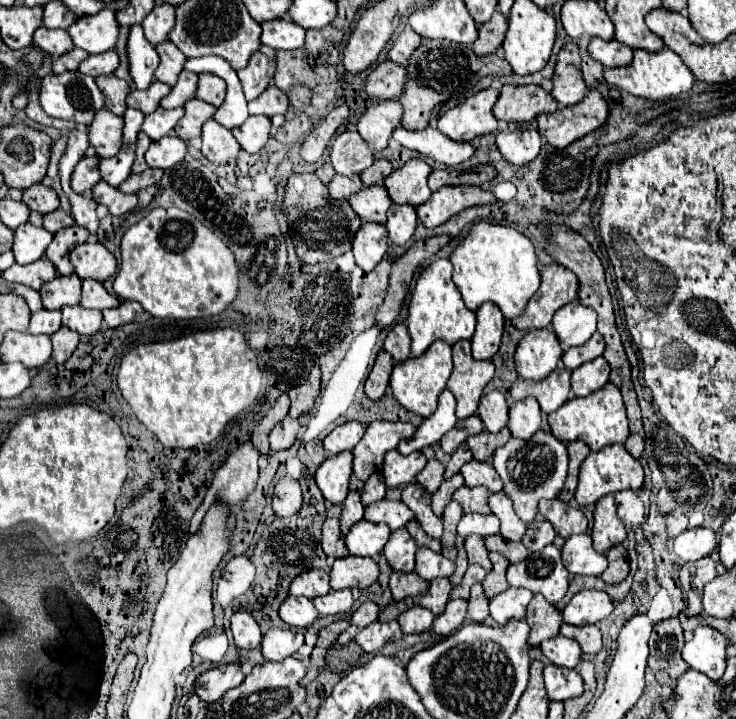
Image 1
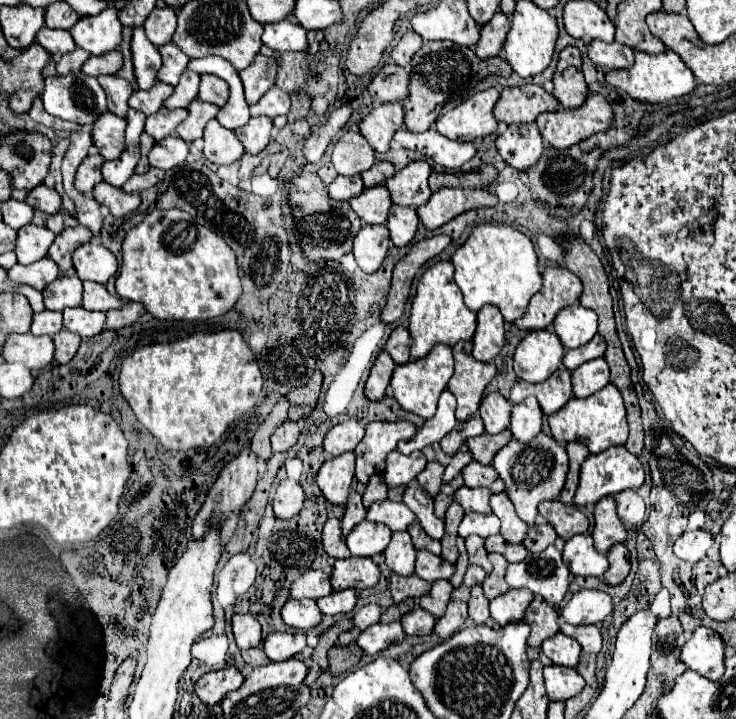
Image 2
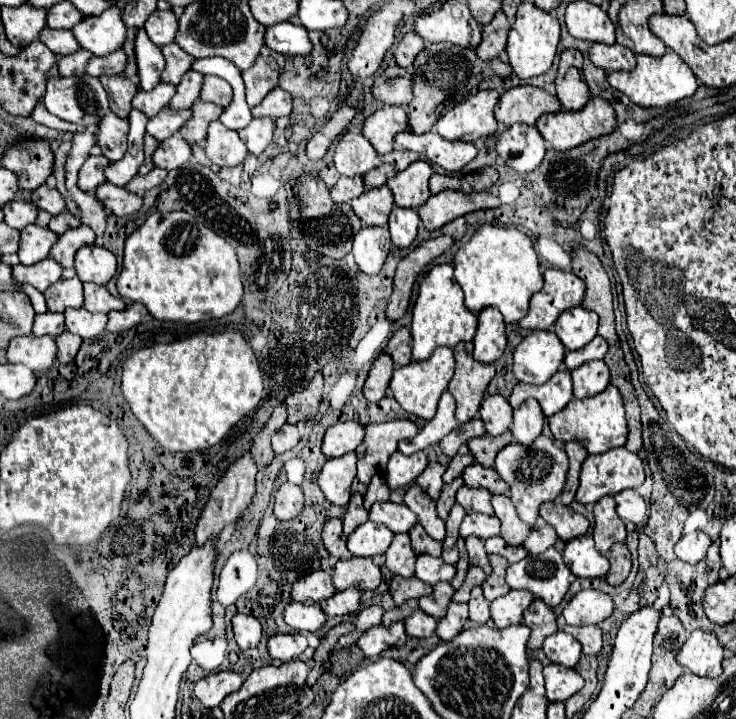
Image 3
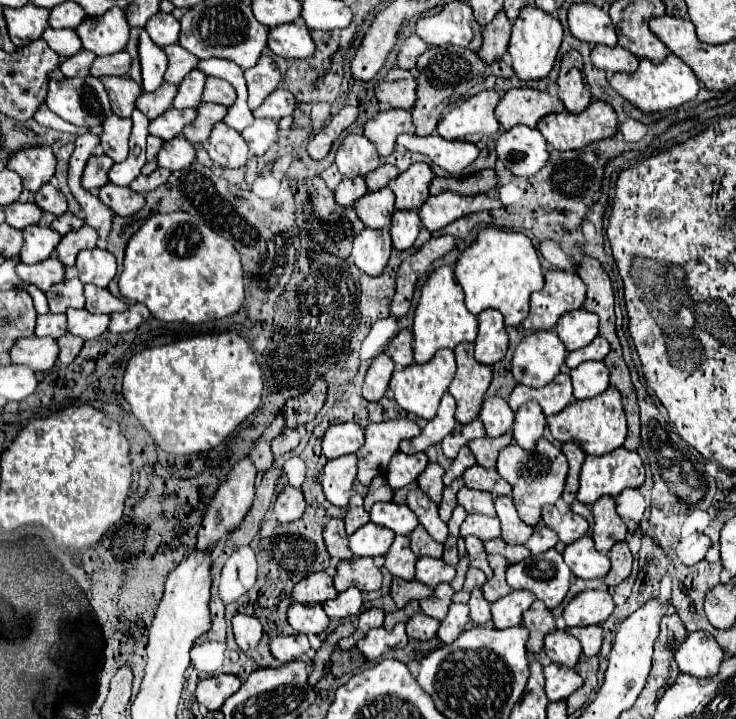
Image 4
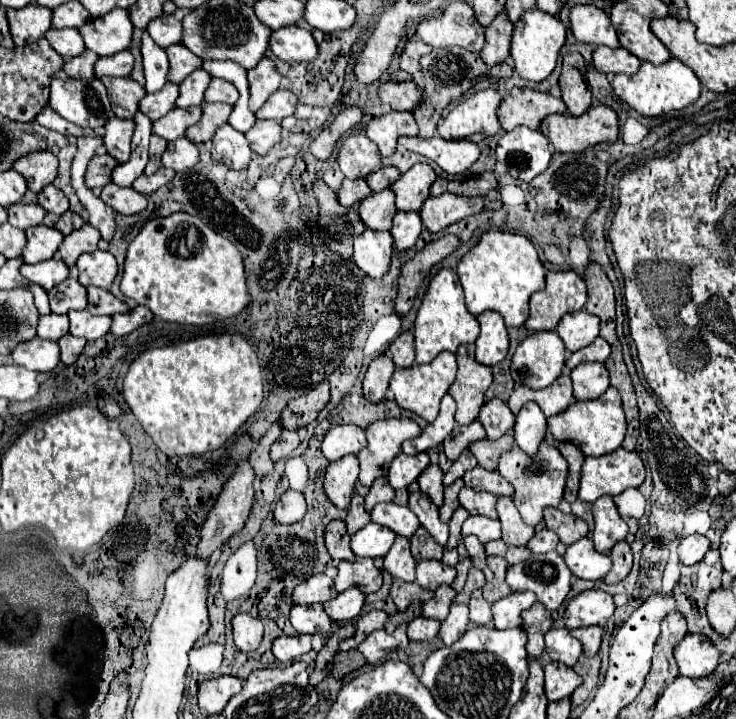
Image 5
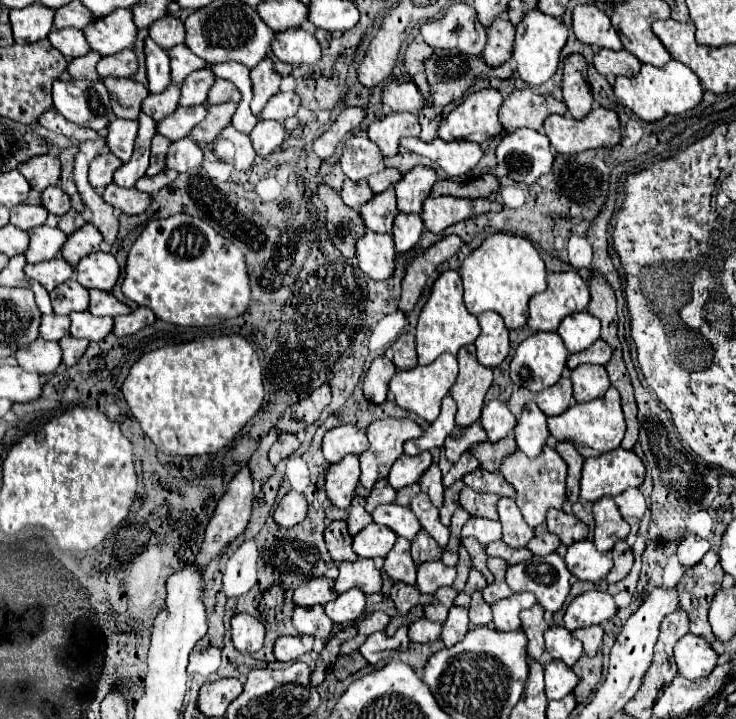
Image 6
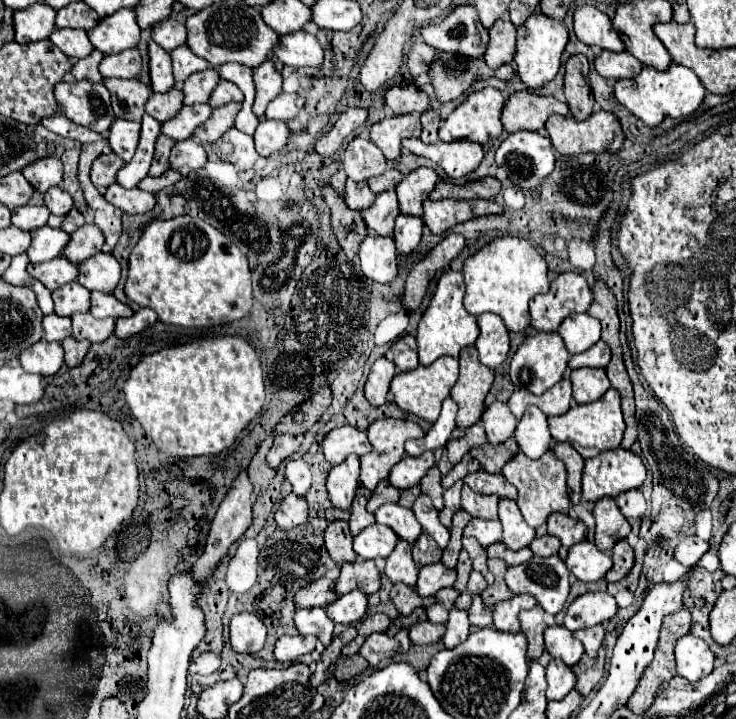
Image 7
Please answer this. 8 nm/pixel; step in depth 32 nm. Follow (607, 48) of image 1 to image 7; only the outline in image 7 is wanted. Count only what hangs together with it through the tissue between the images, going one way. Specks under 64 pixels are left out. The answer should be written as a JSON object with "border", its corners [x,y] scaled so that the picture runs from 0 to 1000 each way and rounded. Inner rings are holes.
{"border":[[[821,70],[818,78],[810,81],[810,100],[823,108],[823,111],[845,111],[845,108],[859,108],[867,106],[872,97],[872,89],[856,75],[856,72],[829,72]]]}

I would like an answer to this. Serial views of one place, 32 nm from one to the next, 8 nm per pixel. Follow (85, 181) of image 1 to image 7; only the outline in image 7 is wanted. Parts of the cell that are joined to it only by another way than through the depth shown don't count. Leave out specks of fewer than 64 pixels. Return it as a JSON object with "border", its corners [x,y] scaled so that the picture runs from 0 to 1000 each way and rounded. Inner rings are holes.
{"border":[[[155,211],[139,214],[136,220],[130,220],[128,228],[125,228],[125,239],[122,239],[122,248],[125,248],[128,259],[133,264],[144,264],[149,256],[158,256],[158,239],[168,228],[171,225],[163,223],[163,217],[158,217]]]}

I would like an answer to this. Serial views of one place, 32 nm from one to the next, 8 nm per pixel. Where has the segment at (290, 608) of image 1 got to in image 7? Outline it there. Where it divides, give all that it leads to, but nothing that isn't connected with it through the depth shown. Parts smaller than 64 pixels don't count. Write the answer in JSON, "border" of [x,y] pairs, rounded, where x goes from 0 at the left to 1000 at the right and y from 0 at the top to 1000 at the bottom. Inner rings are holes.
{"border":[[[410,846],[402,848],[399,857],[402,873],[408,882],[429,885],[440,898],[451,893],[451,879],[454,879],[454,865],[446,862],[443,851],[438,846]]]}

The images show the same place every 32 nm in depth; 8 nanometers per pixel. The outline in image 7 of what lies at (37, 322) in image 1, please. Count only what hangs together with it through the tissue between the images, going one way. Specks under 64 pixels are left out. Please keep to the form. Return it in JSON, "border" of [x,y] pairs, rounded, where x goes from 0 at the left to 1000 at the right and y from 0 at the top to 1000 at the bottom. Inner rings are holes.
{"border":[[[60,439],[60,470],[65,476],[84,476],[87,470],[98,467],[98,448],[95,442],[84,442],[84,439]]]}

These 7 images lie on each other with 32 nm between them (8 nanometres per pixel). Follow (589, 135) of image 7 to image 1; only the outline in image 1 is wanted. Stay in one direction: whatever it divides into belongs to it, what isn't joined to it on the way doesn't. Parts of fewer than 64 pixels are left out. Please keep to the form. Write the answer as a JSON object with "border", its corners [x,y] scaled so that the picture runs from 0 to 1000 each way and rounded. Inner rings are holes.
{"border":[[[802,125],[796,136],[772,150],[761,150],[750,159],[731,159],[731,181],[736,192],[753,206],[769,206],[772,200],[788,195],[799,184],[810,184],[821,175],[829,161],[829,147],[815,134],[815,128]]]}

